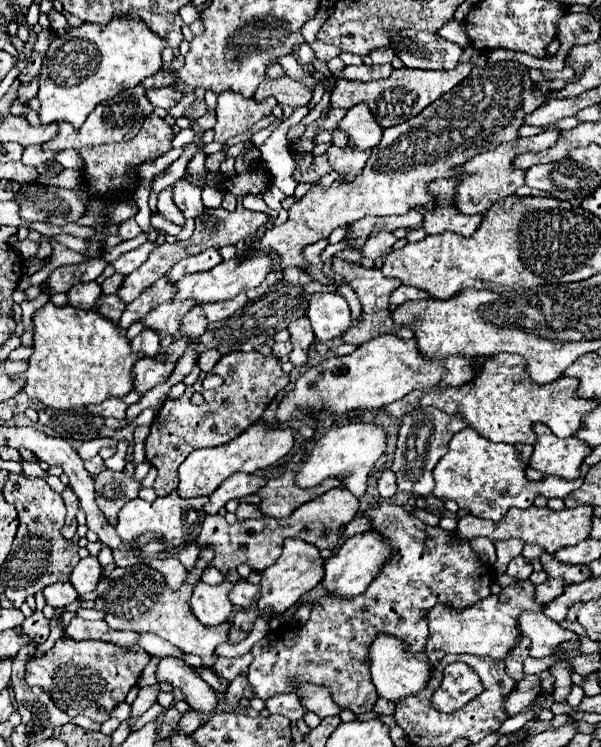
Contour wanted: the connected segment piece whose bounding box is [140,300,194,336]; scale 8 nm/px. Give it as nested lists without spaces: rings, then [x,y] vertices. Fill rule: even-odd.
[[[172,300],[172,302],[160,304],[158,308],[154,308],[140,322],[144,326],[150,326],[152,330],[156,330],[160,336],[166,336],[166,334],[172,334],[178,330],[182,316],[192,308],[194,308],[194,304],[188,304],[188,300]]]

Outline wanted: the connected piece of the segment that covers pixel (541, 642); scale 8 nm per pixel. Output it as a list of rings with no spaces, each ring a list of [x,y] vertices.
[[[524,612],[520,616],[520,630],[524,636],[528,636],[532,640],[532,658],[544,658],[544,656],[552,656],[558,648],[562,650],[578,650],[580,648],[580,638],[570,632],[564,630],[558,622],[554,622],[552,618],[544,616],[544,614],[536,614],[536,612]]]

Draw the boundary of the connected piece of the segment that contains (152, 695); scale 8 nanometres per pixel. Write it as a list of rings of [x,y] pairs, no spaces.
[[[154,684],[154,686],[144,686],[144,688],[140,688],[140,694],[138,694],[138,698],[132,702],[132,706],[130,706],[130,718],[128,718],[128,722],[130,722],[130,728],[134,728],[134,722],[156,702],[156,696],[158,696],[158,692],[160,692],[160,686],[158,684]]]

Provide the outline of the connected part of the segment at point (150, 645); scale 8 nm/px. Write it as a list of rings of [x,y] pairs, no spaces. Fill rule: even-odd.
[[[140,632],[140,640],[138,642],[152,656],[176,656],[176,658],[182,658],[180,650],[176,650],[168,642],[162,642],[158,636],[152,636],[150,632]]]

